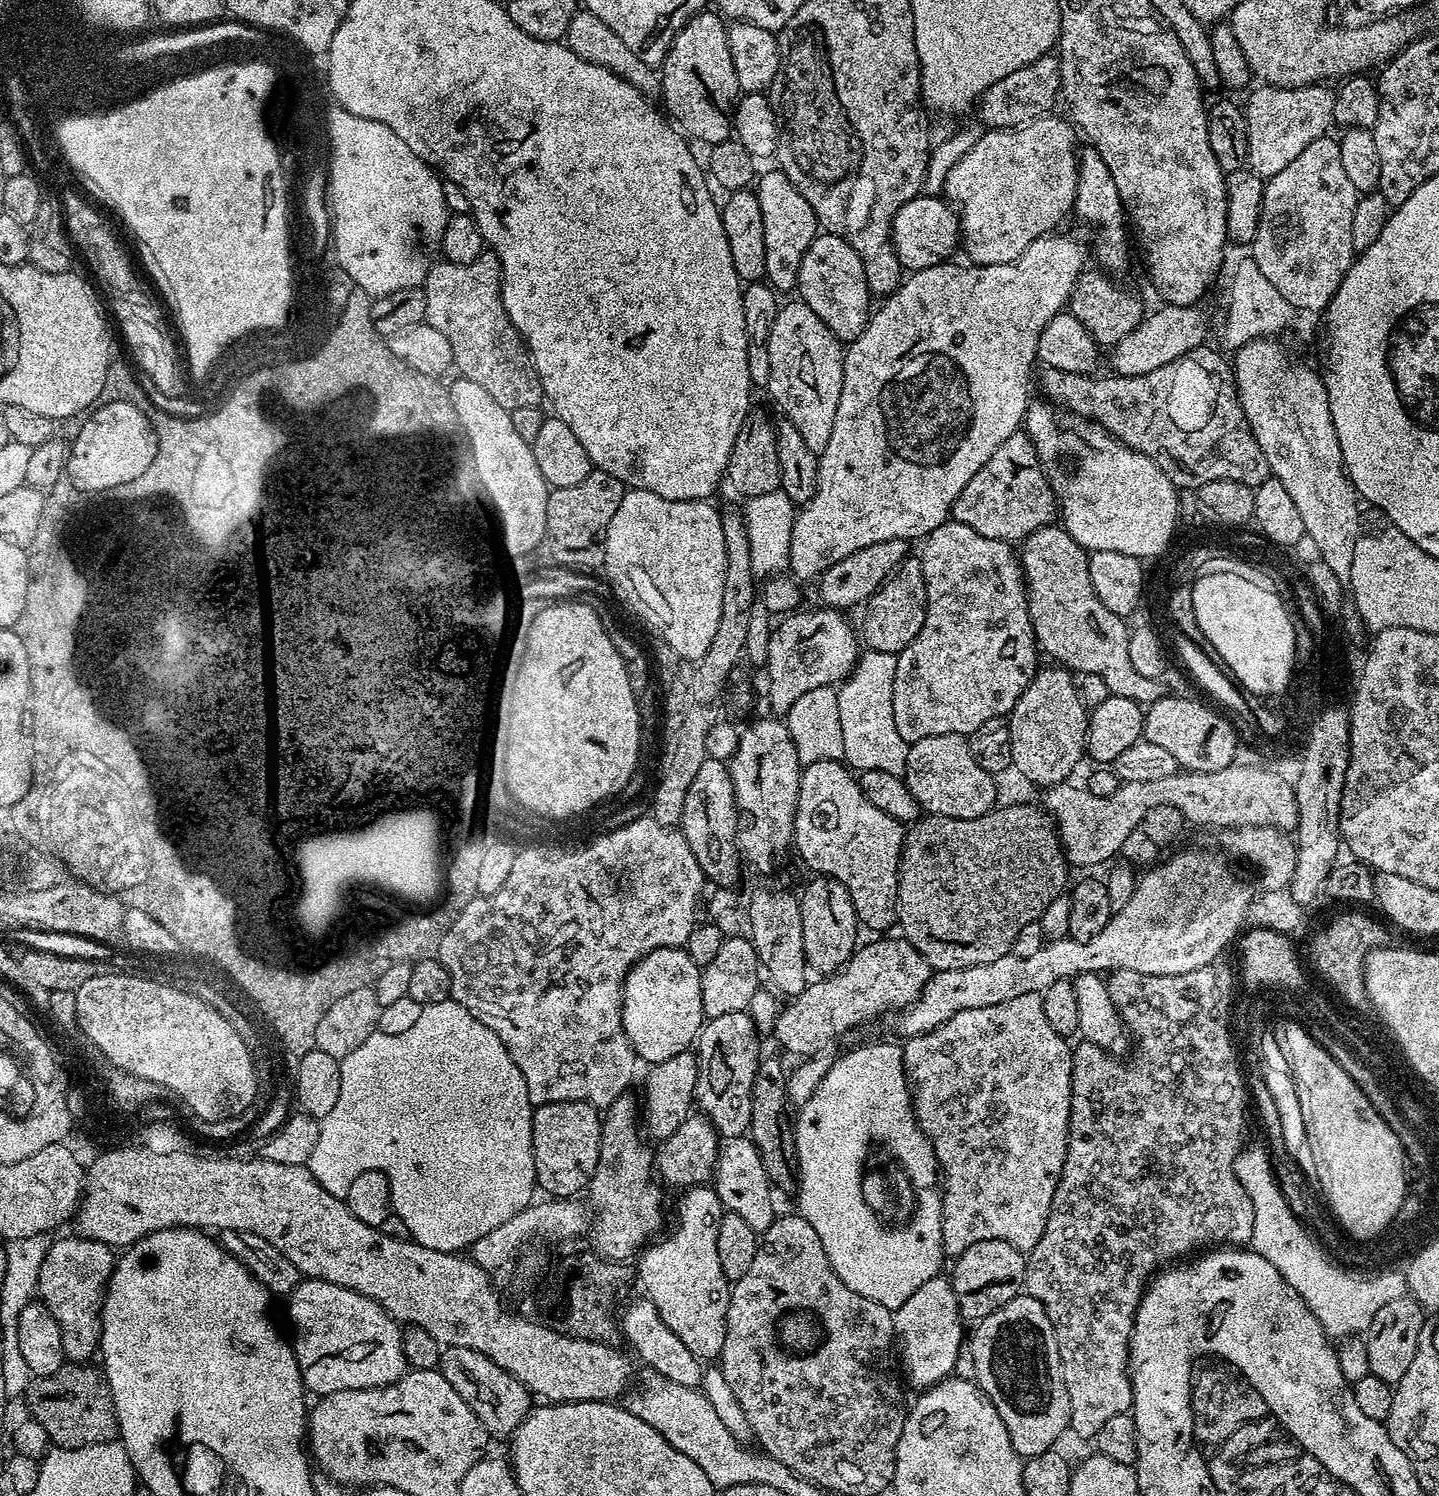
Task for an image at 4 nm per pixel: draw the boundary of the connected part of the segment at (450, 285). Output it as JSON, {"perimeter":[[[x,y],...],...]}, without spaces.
{"perimeter":[[[485,250],[474,262],[433,263],[423,285],[426,298],[425,321],[450,342],[452,363],[463,379],[478,382],[498,406],[540,408],[545,403],[544,387],[532,364],[532,356],[510,322],[500,293],[500,260]]]}

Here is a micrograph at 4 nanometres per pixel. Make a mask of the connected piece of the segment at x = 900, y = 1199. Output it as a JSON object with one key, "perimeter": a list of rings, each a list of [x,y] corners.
{"perimeter":[[[899,1043],[864,1044],[861,1048],[838,1057],[836,1061],[833,1059],[829,1063],[828,1072],[822,1078],[822,1082],[814,1090],[812,1097],[805,1104],[799,1105],[798,1112],[800,1117],[797,1120],[795,1117],[794,1120],[794,1137],[798,1165],[798,1191],[800,1190],[799,1215],[804,1216],[806,1222],[810,1222],[810,1226],[814,1226],[818,1238],[822,1238],[822,1250],[826,1250],[826,1258],[830,1258],[830,1266],[834,1266],[838,1278],[842,1278],[842,1282],[846,1282],[850,1290],[862,1294],[862,1298],[870,1298],[893,1310],[902,1306],[902,1302],[906,1302],[906,1298],[910,1298],[910,1294],[914,1294],[914,1290],[918,1290],[922,1282],[930,1282],[930,1278],[941,1275],[943,1268],[940,1267],[946,1263],[946,1257],[942,1246],[942,1210],[940,1209],[942,1192],[938,1187],[938,1165],[935,1154],[931,1150],[925,1151],[925,1156],[911,1156],[910,1153],[904,1152],[900,1156],[900,1161],[891,1160],[890,1157],[876,1152],[876,1148],[882,1147],[883,1144],[901,1144],[904,1148],[910,1147],[911,1144],[922,1146],[928,1144],[928,1139],[918,1126],[916,1114],[912,1110],[912,1093],[904,1073],[904,1053],[901,1045]]]}

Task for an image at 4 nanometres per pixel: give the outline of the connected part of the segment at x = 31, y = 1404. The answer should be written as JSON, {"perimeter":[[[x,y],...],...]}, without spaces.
{"perimeter":[[[72,1362],[59,1368],[49,1376],[35,1377],[26,1389],[28,1408],[31,1419],[37,1420],[46,1430],[49,1441],[58,1448],[81,1448],[95,1444],[110,1444],[117,1439],[120,1427],[116,1421],[114,1402],[110,1394],[110,1386],[106,1382],[103,1371],[99,1367],[91,1368],[88,1362]]]}

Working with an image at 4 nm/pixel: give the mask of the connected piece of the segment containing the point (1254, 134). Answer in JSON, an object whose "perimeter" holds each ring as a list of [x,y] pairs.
{"perimeter":[[[1324,82],[1297,88],[1276,88],[1272,84],[1256,87],[1260,88],[1254,89],[1248,101],[1242,104],[1248,155],[1246,167],[1266,182],[1274,174],[1286,170],[1286,166],[1290,166],[1290,162],[1294,162],[1294,158],[1310,146],[1310,142],[1325,135],[1328,127],[1333,127],[1336,94]]]}

